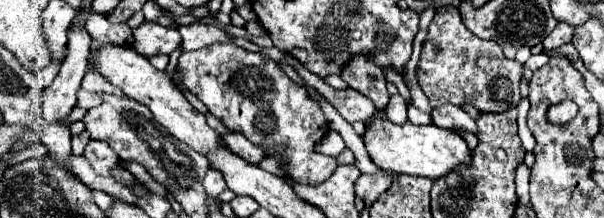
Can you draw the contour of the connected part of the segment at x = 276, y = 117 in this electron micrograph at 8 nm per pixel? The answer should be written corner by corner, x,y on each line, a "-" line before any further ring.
223,45
181,53
179,69
187,89
195,93
229,131
243,133
257,147
285,157
285,161
281,161
285,179
317,185
329,179
337,169
337,157
315,151
315,145
329,131
319,103
313,101
303,87
293,83
275,61
265,61
263,55
235,45

